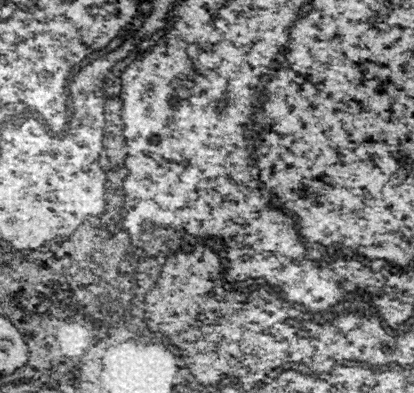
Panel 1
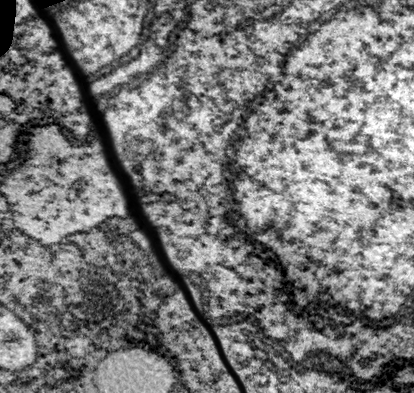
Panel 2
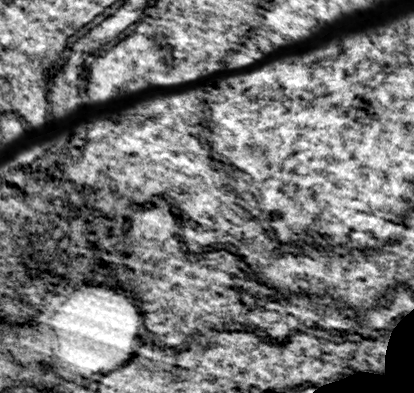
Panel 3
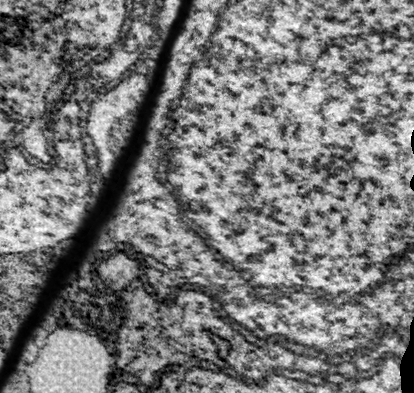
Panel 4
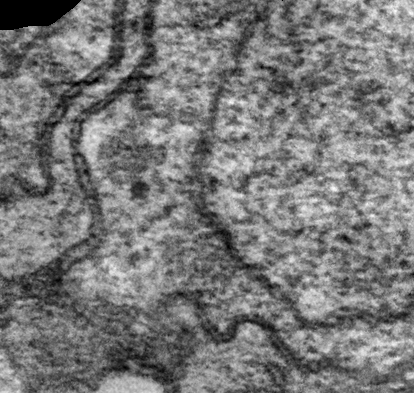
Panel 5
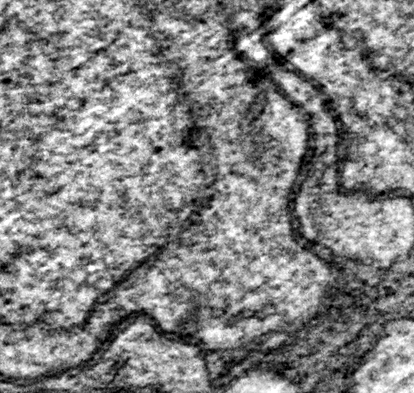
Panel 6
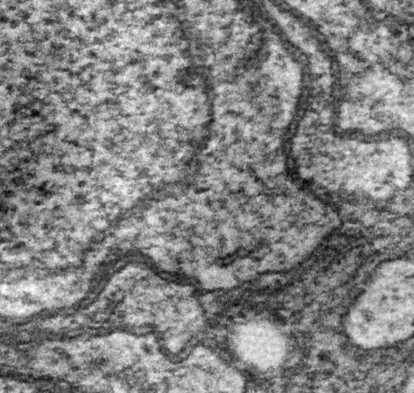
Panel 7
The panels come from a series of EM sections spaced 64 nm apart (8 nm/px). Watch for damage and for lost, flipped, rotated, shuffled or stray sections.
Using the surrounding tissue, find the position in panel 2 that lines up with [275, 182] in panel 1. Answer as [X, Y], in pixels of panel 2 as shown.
[261, 218]

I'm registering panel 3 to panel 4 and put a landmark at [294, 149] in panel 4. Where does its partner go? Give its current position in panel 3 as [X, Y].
[318, 96]

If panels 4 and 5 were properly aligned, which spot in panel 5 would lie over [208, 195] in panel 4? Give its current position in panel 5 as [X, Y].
[252, 224]

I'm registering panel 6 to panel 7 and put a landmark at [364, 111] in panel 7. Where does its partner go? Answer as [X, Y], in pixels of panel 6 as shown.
[368, 171]

